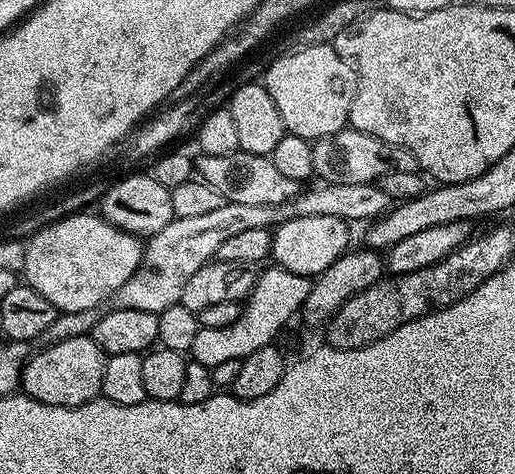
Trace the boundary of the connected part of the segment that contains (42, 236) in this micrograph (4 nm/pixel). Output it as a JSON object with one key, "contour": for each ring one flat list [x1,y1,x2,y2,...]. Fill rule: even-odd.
{"contour":[[89,212,70,214,41,227,25,247,24,281,63,314,95,310,100,302,108,303,115,291,131,280,143,257,138,235,111,225,100,213,85,213]]}

